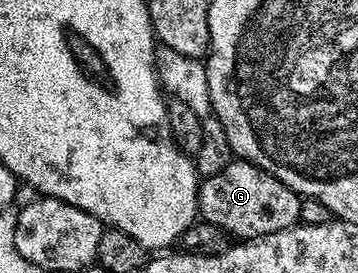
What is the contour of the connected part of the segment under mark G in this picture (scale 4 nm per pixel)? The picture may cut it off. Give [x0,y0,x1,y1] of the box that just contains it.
[197,158,299,242]

